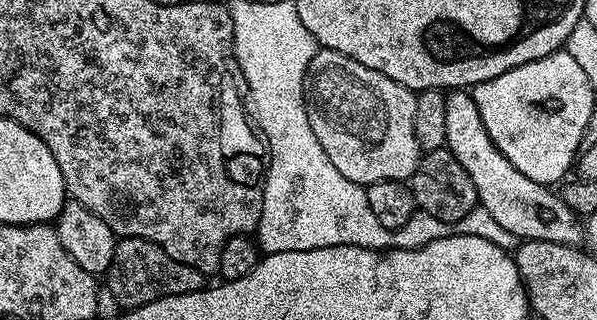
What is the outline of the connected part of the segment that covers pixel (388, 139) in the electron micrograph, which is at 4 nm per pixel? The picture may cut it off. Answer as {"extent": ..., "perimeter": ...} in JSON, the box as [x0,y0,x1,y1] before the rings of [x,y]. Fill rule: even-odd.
{"extent":[304,48,420,187],"perimeter":[[[319,48],[306,69],[304,99],[308,123],[312,123],[320,147],[324,147],[328,159],[332,159],[344,179],[352,179],[352,183],[363,187],[381,181],[409,182],[420,156],[415,130],[415,90],[396,83],[396,79],[388,79],[388,75],[380,75],[380,71],[372,71],[372,67],[364,67],[364,63],[356,63],[348,55],[340,55],[340,51]]]}

